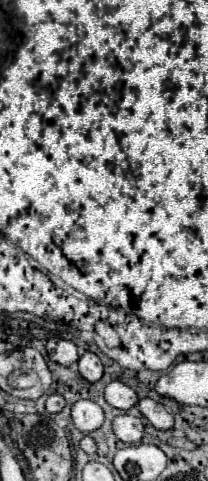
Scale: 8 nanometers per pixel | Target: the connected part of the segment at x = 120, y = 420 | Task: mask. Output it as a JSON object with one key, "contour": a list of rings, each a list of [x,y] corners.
{"contour":[[[120,414],[112,420],[112,428],[118,440],[126,442],[126,444],[136,444],[140,442],[140,438],[144,436],[144,426],[140,422],[140,418],[130,416],[130,414]]]}

